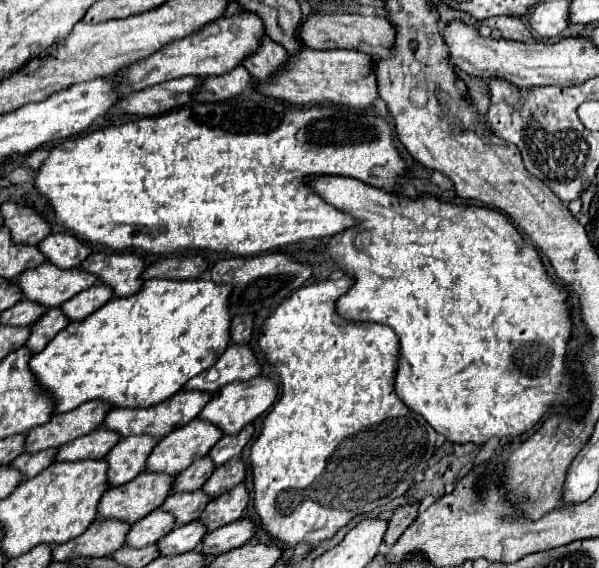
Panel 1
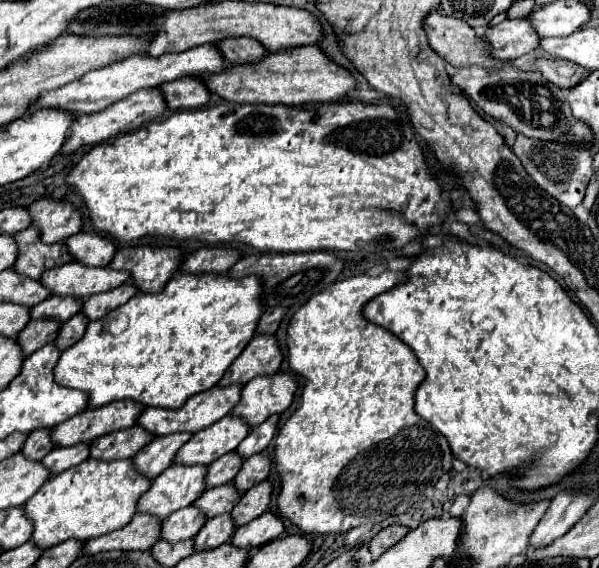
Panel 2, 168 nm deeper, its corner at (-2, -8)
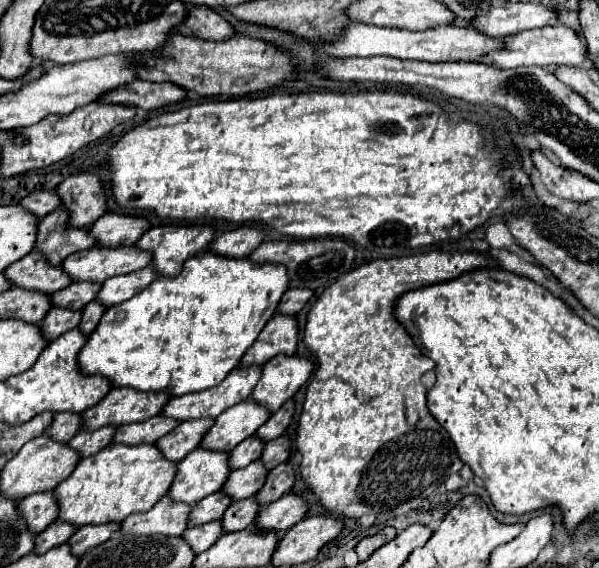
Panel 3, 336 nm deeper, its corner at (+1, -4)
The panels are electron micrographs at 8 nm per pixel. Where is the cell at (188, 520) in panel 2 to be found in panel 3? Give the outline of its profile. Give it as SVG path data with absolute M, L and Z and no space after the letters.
M217 491L217 493L201 499L189 513L189 527L221 519L221 515L229 507L229 503L231 503L231 499L225 497L223 491Z

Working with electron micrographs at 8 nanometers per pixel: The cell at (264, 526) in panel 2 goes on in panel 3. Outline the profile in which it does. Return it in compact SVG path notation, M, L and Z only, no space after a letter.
M285 495L281 499L265 505L259 511L255 525L259 529L275 531L277 535L281 535L287 529L291 529L295 523L299 523L305 517L305 511L307 511L307 503L301 497Z

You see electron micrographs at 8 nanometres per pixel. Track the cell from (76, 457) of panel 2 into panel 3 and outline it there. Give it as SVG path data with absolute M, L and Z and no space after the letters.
M103 427L99 431L93 431L93 433L85 433L85 431L79 431L67 445L79 453L79 457L89 457L89 455L95 455L99 453L103 447L107 447L115 433L115 427Z

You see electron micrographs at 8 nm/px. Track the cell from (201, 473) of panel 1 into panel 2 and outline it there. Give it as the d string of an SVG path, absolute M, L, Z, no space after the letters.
M230 451L230 453L222 455L220 459L216 459L212 465L208 465L208 475L206 475L208 487L230 483L238 475L242 463L244 463L244 459L236 451Z

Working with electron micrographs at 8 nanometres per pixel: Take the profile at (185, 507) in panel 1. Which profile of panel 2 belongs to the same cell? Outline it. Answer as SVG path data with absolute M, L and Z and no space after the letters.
M224 483L204 491L204 495L194 505L200 507L208 517L216 517L224 511L232 511L240 499L242 493L238 491L238 487L234 483Z

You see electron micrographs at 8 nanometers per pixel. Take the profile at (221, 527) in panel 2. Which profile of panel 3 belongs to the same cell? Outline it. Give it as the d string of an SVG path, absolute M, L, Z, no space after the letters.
M253 497L243 499L243 501L233 501L227 507L225 517L221 517L221 527L225 527L225 533L241 531L255 521L257 513L259 513L259 505Z

